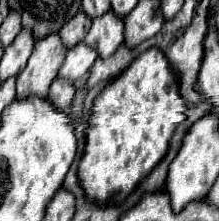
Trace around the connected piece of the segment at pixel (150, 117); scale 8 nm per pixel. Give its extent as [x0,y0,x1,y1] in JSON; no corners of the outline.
[79,49,185,205]

